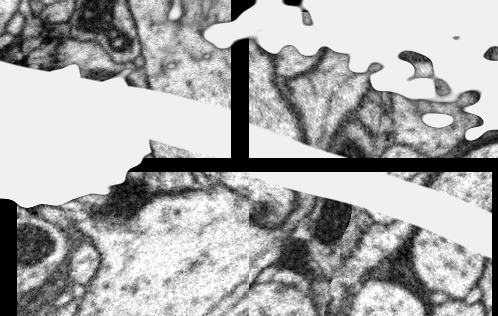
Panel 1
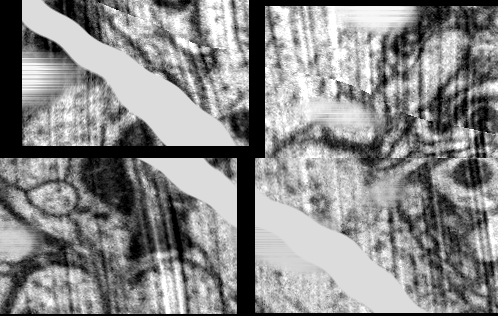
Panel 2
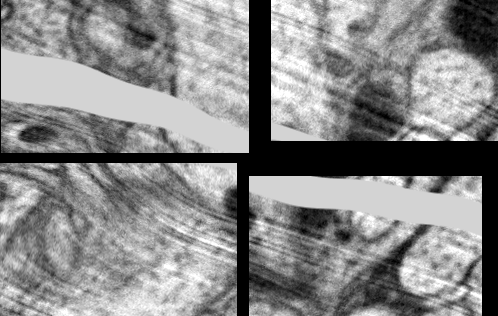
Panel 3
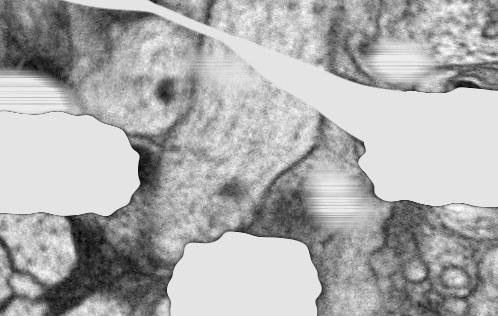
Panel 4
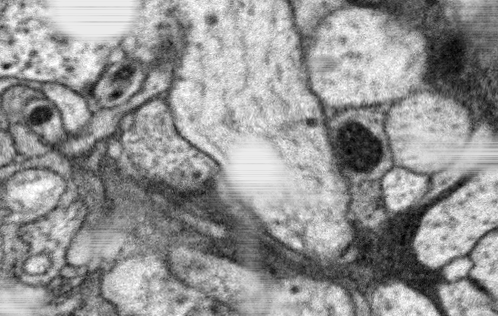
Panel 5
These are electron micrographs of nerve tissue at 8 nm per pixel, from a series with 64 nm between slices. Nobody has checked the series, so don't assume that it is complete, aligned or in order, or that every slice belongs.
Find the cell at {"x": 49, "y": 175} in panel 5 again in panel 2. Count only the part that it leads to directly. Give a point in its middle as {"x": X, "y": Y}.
{"x": 476, "y": 180}

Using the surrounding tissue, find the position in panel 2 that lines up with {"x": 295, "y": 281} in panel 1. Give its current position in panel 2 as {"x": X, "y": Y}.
{"x": 161, "y": 255}

